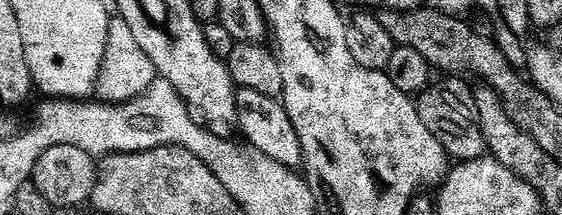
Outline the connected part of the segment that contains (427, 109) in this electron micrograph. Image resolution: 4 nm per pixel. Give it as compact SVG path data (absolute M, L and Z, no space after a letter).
M458 77L443 78L443 83L431 82L430 86L417 96L418 112L426 128L440 141L451 160L467 163L483 158L487 154L484 133L480 129L480 117L474 100L475 92L470 91L469 82Z

